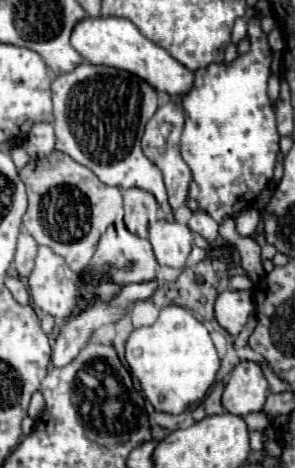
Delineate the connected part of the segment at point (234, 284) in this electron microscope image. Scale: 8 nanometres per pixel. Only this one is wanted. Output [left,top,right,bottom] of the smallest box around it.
[230,275,252,291]

